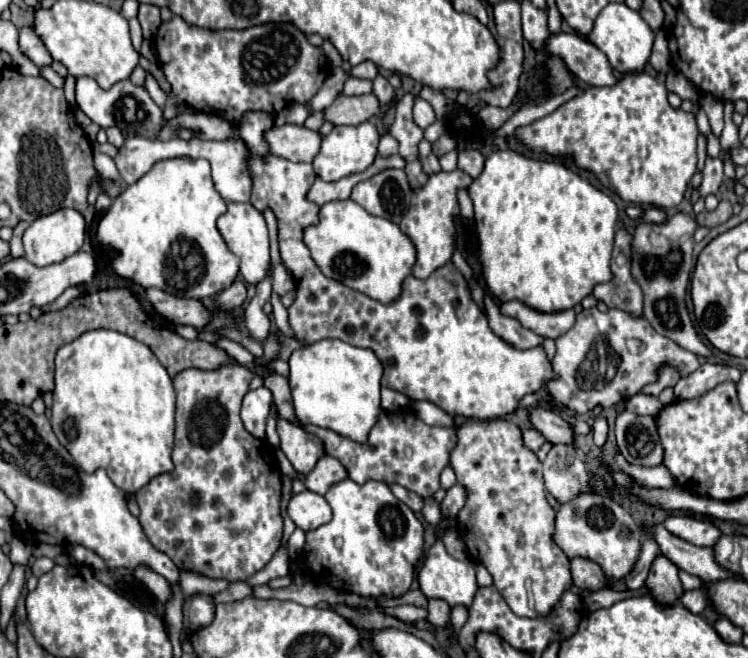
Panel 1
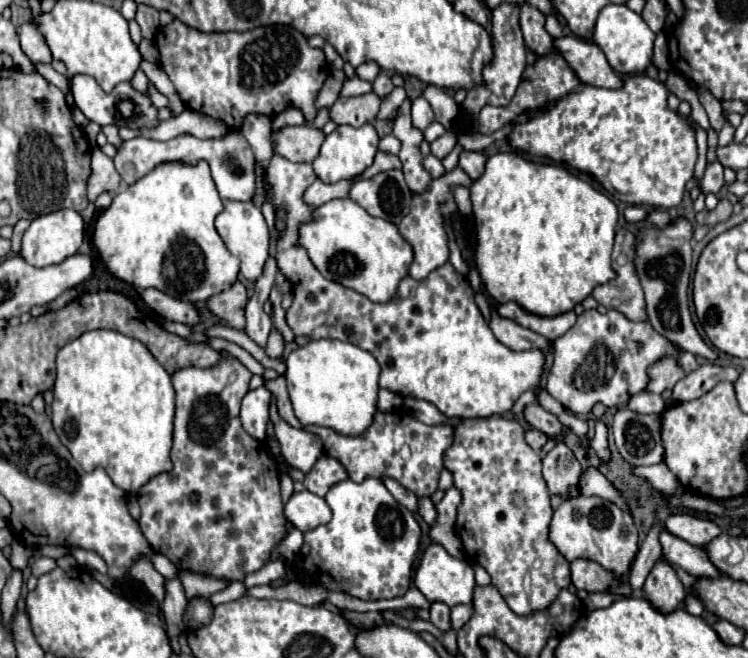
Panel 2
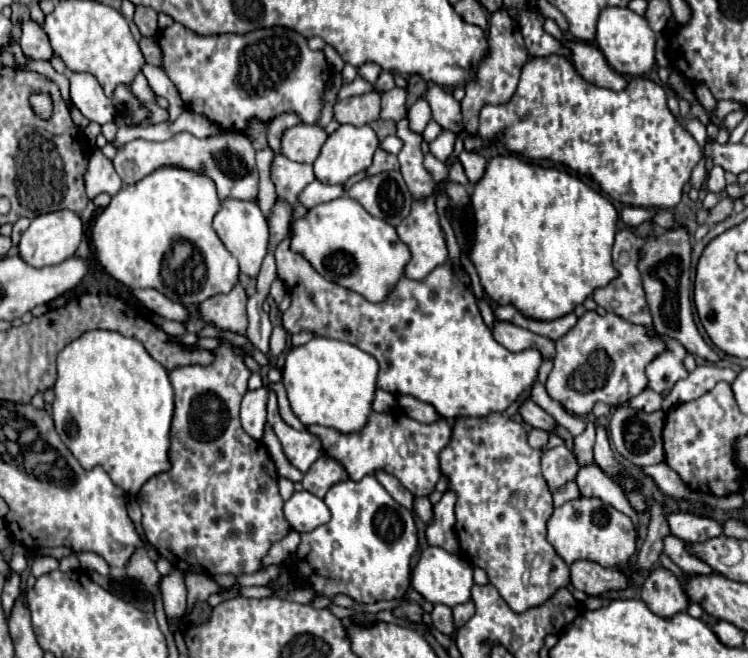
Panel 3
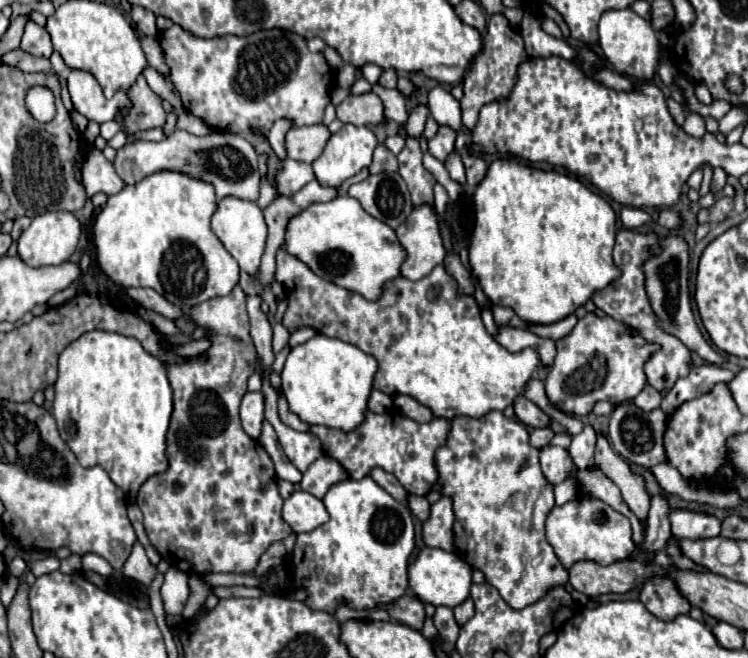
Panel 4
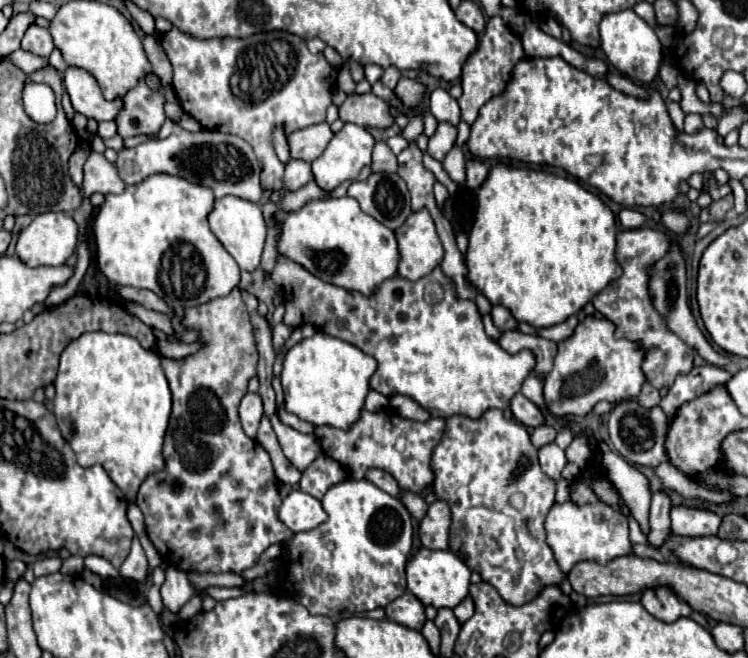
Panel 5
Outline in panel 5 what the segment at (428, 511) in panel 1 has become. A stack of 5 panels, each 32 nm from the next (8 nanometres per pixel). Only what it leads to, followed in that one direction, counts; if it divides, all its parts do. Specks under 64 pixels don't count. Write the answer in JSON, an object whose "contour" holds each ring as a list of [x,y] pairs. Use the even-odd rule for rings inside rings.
{"contour":[[[400,490],[400,500],[402,504],[408,508],[408,512],[416,518],[416,520],[422,520],[426,516],[426,510],[428,510],[428,504],[414,492],[408,492],[408,490]]]}

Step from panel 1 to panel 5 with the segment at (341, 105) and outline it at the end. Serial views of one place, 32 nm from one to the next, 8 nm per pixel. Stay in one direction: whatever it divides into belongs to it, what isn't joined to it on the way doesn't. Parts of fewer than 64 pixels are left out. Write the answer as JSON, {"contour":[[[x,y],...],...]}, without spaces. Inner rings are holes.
{"contour":[[[372,92],[348,96],[340,106],[340,118],[362,128],[390,128],[394,124],[390,104]]]}

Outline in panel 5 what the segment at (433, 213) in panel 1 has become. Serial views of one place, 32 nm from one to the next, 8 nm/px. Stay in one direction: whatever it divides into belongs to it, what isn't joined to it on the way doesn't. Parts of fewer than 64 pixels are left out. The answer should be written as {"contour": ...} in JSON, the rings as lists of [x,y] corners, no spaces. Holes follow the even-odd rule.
{"contour":[[[458,144],[442,160],[442,166],[450,174],[452,182],[464,182],[466,180],[466,168],[464,168],[466,166],[466,158],[464,158],[464,152],[462,152],[462,148]],[[428,210],[410,214],[400,230],[396,230],[396,240],[398,238],[398,274],[406,280],[420,280],[422,276],[428,276],[444,258],[444,248]]]}

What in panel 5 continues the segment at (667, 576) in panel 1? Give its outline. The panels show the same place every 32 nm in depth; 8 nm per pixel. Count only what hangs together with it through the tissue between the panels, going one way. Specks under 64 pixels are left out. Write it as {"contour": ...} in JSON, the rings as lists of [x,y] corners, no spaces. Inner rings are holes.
{"contour":[[[656,588],[656,590],[644,590],[642,592],[642,606],[656,616],[658,620],[672,622],[680,616],[690,616],[692,608],[678,600],[678,596],[670,588]]]}

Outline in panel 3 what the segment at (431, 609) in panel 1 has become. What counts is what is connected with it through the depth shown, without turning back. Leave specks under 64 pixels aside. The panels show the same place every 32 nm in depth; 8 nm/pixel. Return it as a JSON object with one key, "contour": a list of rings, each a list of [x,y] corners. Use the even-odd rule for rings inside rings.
{"contour":[[[436,604],[434,612],[432,612],[432,624],[438,632],[448,634],[450,638],[456,638],[456,626],[452,620],[452,610],[444,604]]]}

